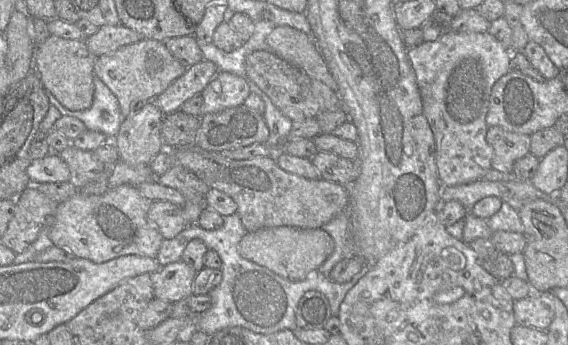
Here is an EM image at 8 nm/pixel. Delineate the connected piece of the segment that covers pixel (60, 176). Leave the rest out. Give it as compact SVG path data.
M50 152L44 158L31 161L27 167L31 185L42 183L67 182L70 180L68 165L59 153Z

